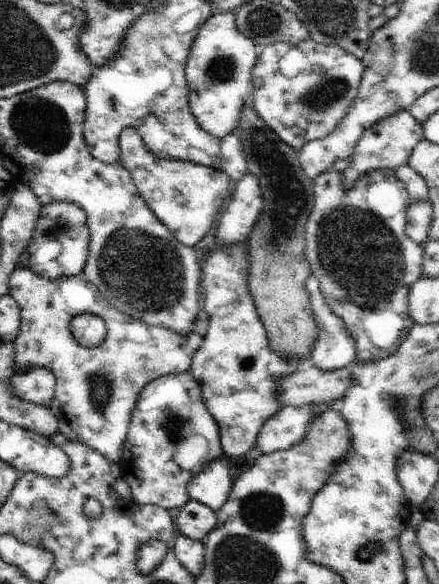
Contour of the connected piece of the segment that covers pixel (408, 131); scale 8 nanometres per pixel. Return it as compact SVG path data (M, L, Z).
M399 111L368 127L363 131L363 135L355 147L354 154L350 158L350 166L343 172L345 189L356 185L358 178L367 171L387 168L396 170L401 165L407 164L414 147L423 139L423 125L417 122L409 111Z

